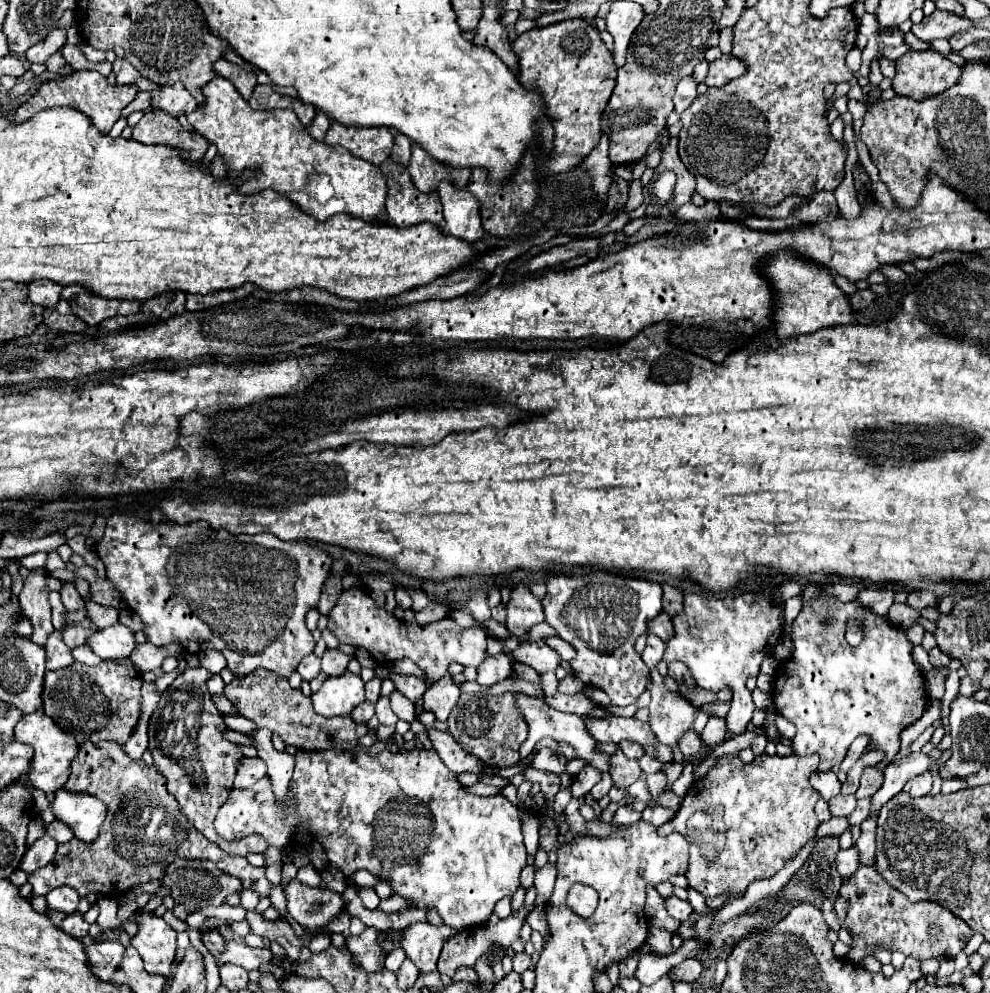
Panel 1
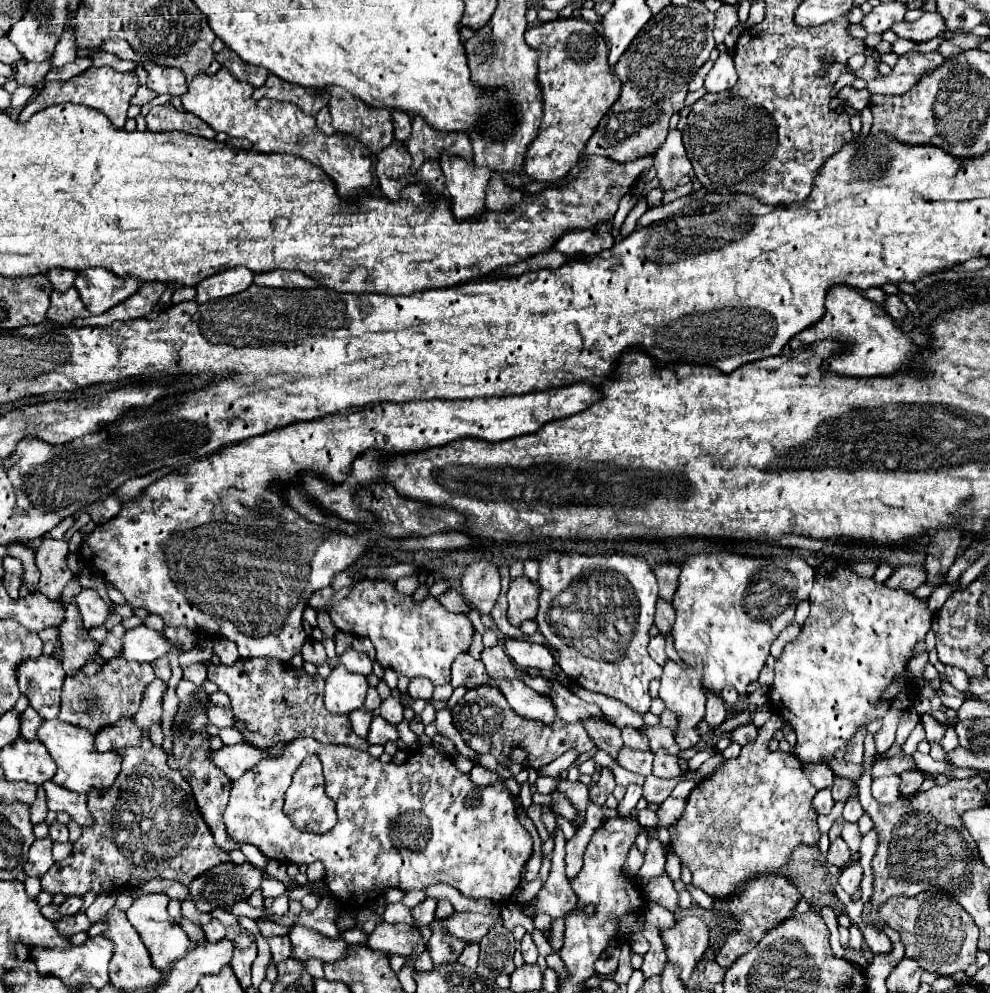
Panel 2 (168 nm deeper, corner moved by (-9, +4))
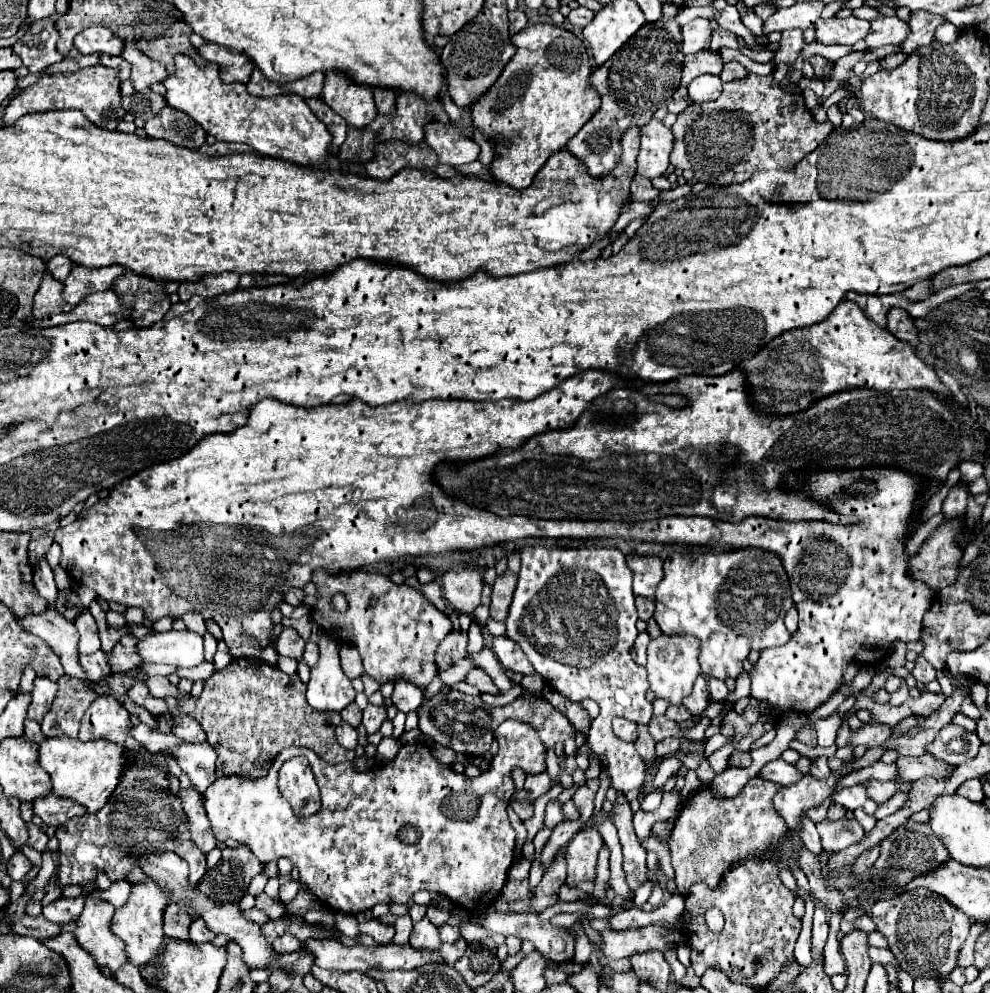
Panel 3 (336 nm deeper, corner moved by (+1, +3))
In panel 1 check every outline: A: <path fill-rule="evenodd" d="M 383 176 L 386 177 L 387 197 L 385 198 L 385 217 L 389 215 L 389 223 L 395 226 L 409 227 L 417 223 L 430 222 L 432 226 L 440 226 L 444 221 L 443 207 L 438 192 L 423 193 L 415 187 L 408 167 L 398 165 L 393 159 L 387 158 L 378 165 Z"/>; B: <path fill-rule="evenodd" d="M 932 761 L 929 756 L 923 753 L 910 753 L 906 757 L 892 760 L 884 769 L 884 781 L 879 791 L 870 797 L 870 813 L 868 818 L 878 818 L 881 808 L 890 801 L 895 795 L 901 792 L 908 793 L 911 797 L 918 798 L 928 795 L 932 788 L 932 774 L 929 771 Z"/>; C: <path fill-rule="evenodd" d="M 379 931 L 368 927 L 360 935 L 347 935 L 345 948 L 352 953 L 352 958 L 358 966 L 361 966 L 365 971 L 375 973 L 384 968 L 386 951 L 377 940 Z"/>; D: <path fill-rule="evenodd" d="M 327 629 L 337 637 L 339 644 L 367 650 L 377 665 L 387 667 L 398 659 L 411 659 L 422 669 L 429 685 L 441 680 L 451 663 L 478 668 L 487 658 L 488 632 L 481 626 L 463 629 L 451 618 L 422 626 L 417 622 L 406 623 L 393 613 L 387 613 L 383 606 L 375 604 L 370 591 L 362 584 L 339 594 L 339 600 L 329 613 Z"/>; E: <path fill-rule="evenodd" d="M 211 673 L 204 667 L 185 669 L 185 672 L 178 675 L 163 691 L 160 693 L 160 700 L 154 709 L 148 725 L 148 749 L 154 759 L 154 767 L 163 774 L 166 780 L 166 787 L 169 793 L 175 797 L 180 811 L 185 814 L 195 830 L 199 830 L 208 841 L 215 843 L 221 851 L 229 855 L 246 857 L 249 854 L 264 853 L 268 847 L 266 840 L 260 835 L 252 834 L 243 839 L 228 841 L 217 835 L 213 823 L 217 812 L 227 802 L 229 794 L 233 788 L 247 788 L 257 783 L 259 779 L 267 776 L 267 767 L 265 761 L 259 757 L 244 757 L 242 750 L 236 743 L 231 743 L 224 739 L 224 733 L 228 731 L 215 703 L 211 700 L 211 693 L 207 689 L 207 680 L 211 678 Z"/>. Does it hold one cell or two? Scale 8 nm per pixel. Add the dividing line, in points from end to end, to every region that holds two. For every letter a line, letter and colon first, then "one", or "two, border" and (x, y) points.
A: one
B: two, border (928, 771), (926, 770), (911, 778), (903, 786), (903, 791)
C: one
D: one
E: two, border (243, 756), (234, 774), (233, 787)

